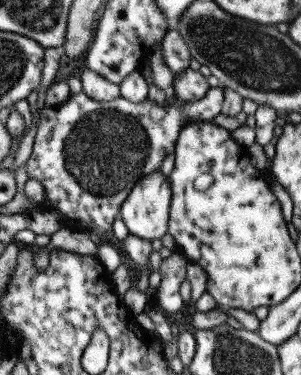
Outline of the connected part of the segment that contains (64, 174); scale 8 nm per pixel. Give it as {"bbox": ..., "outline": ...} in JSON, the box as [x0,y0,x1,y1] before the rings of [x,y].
{"bbox":[25,87,224,232],"outline":[[[209,87],[204,97],[193,102],[174,102],[170,99],[162,105],[148,100],[132,103],[118,96],[116,99],[99,102],[90,99],[84,92],[70,94],[68,99],[52,108],[42,107],[38,111],[38,123],[33,140],[33,149],[25,161],[27,179],[35,179],[42,185],[45,199],[52,210],[58,212],[64,222],[78,223],[87,228],[98,228],[110,232],[117,211],[132,186],[146,174],[159,169],[160,162],[167,153],[173,151],[175,141],[186,120],[212,120],[221,113],[224,97],[223,87]]]}

